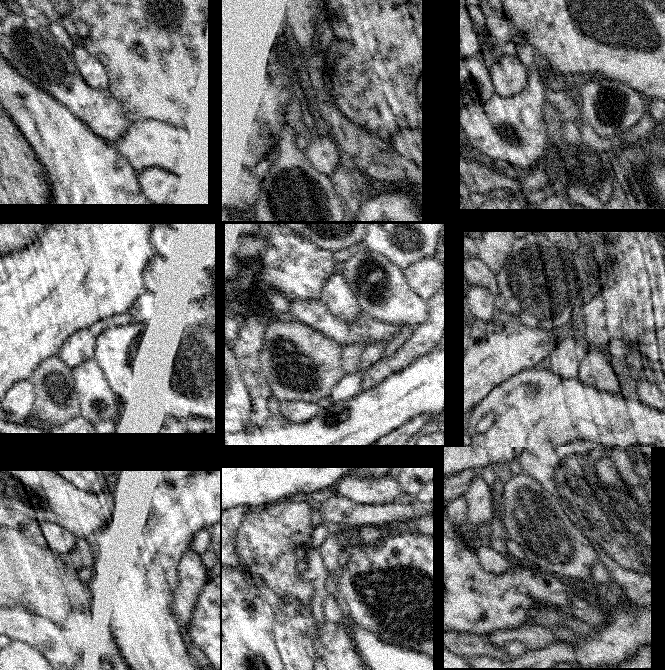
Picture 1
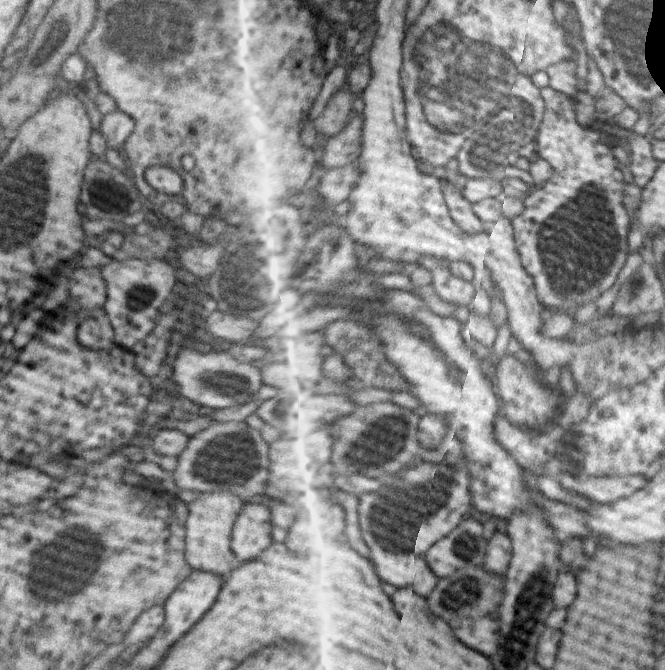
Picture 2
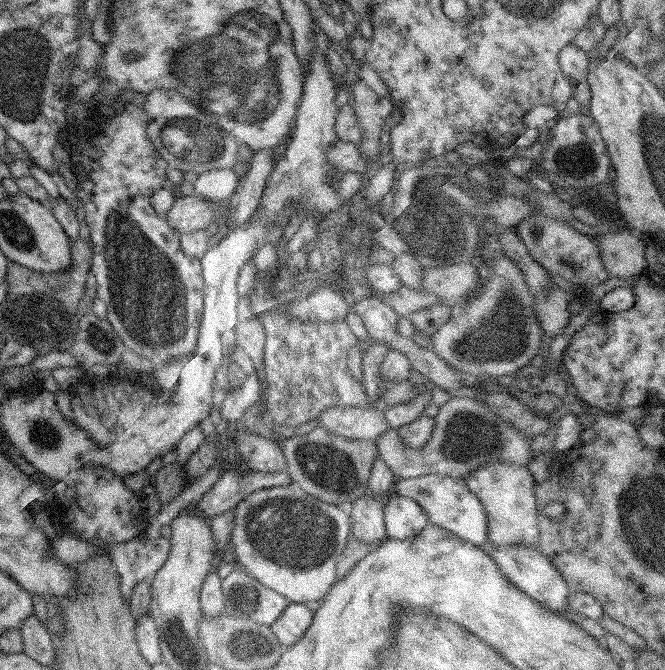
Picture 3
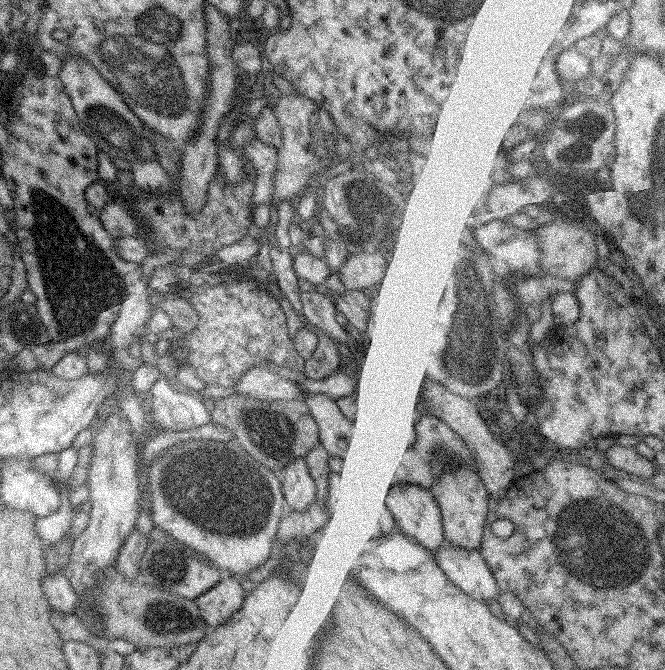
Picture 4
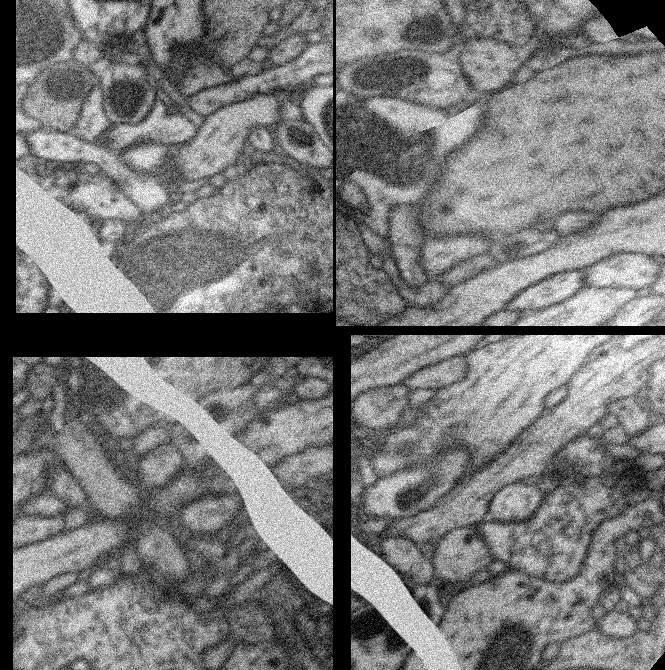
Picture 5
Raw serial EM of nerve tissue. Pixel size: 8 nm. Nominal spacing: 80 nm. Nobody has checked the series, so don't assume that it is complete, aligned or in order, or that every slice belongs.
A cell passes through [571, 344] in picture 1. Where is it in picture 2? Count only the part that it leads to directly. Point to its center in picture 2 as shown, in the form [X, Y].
[335, 186]

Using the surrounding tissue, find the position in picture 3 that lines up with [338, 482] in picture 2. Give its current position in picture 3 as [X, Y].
[359, 500]

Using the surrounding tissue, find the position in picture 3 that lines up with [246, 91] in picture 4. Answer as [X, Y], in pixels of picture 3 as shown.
[325, 91]

